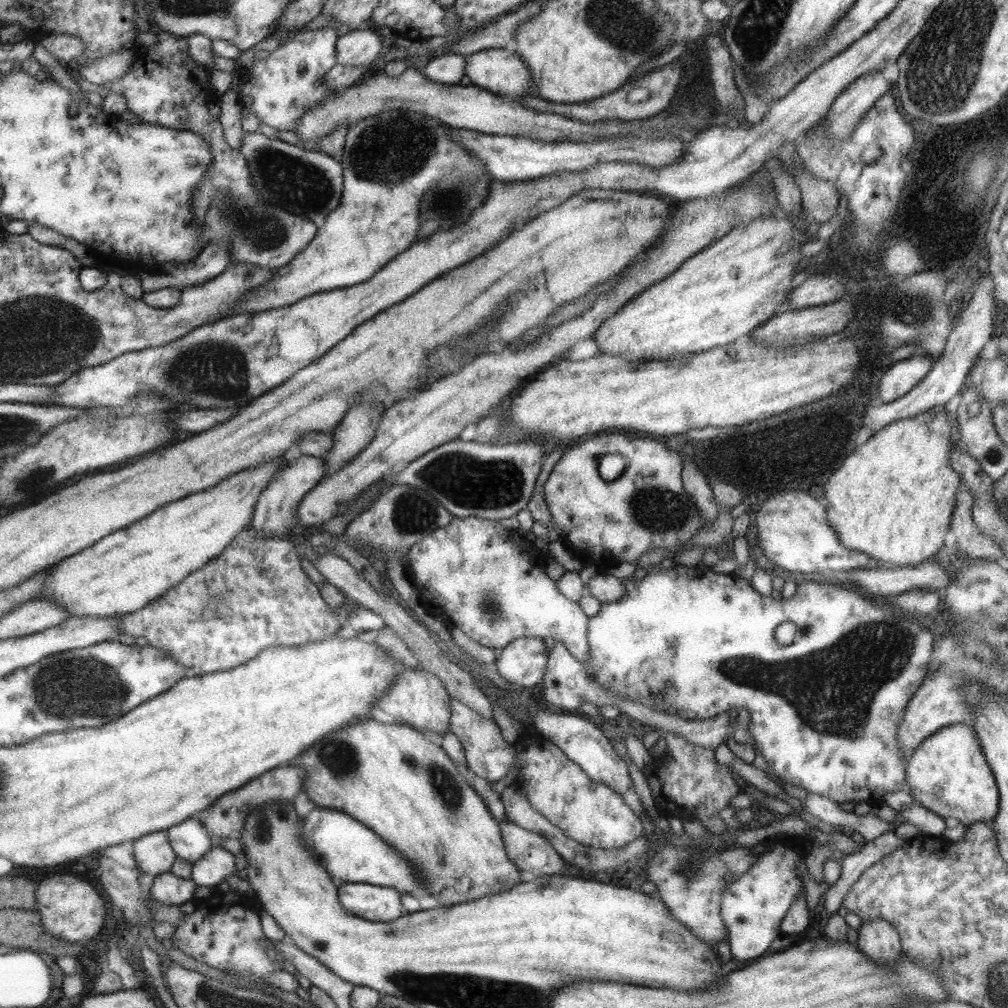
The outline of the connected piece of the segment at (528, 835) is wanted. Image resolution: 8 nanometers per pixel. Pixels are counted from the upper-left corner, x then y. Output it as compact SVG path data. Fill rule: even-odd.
M507 819L498 820L498 825L505 854L518 870L532 872L536 877L561 876L561 872L567 868L567 865L571 865L565 862L559 853L553 850L551 843L540 834L525 830Z

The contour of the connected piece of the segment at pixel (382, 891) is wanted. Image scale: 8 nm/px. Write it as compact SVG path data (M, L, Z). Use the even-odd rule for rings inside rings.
M343 883L337 889L339 904L363 920L392 921L403 914L401 894L394 888L362 883Z

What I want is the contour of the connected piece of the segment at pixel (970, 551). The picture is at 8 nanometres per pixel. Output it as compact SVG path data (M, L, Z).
M960 487L954 494L950 531L956 538L959 552L970 558L996 561L1002 557L1002 548L986 534L981 534L971 516L972 494Z

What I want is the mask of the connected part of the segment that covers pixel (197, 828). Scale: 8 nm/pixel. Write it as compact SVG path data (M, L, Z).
M185 819L165 832L176 858L187 862L199 860L212 847L205 827L197 819Z

